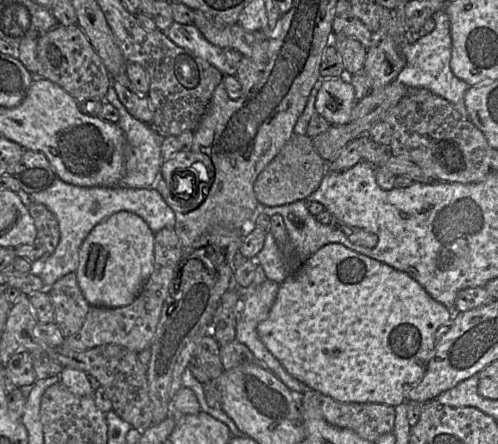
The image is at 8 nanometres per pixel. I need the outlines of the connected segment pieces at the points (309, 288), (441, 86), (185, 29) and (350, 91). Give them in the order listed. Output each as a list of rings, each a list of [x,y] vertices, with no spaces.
[[[330,243],[310,256],[279,286],[267,318],[257,327],[259,338],[297,380],[343,403],[397,406],[423,377],[433,357],[437,330],[451,320],[455,309],[434,300],[407,273]]]
[[[444,10],[437,11],[432,16],[435,28],[422,35],[416,42],[410,44],[402,39],[398,42],[399,50],[405,59],[405,66],[396,78],[396,81],[409,89],[427,89],[448,102],[459,112],[464,120],[469,120],[465,106],[464,96],[470,88],[466,82],[458,79],[450,69],[452,53],[452,39],[450,32],[450,20]]]
[[[174,22],[168,29],[162,32],[174,44],[206,60],[223,75],[235,76],[237,68],[229,65],[224,50],[211,44],[193,24],[185,25]]]
[[[342,77],[323,80],[315,100],[316,112],[331,125],[347,124],[358,100],[354,87]]]

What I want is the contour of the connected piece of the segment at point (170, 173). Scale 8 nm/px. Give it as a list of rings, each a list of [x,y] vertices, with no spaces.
[[[179,151],[161,165],[160,176],[170,187],[177,182],[177,176],[190,173],[195,180],[195,186],[200,190],[209,189],[214,180],[214,168],[210,158],[201,152]]]

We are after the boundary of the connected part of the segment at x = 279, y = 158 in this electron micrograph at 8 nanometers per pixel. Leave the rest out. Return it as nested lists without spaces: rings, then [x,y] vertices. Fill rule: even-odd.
[[[293,134],[257,177],[254,183],[254,194],[258,202],[267,207],[306,200],[319,187],[327,171],[327,162],[314,148],[312,139],[308,135]]]

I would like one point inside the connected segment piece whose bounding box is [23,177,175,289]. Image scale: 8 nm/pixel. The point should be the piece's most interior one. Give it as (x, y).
(78, 210)

